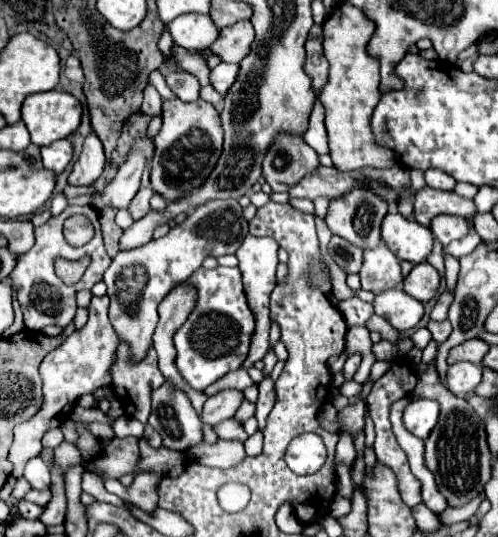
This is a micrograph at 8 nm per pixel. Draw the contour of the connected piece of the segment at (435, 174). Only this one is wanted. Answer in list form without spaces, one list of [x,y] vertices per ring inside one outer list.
[[[425,170],[425,180],[427,180],[427,186],[435,190],[453,190],[455,188],[455,180],[443,174],[443,170]]]

